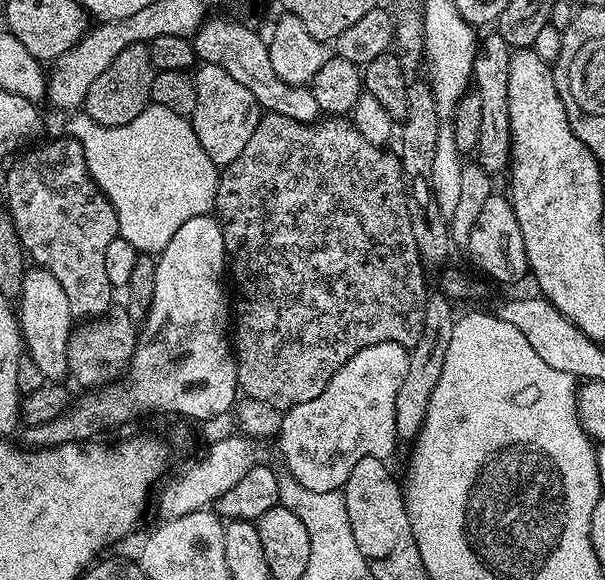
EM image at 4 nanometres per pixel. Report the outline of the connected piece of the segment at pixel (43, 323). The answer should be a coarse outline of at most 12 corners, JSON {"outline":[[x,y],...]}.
{"outline":[[26,271],[17,317],[48,383],[68,377],[73,315],[49,271]]}

